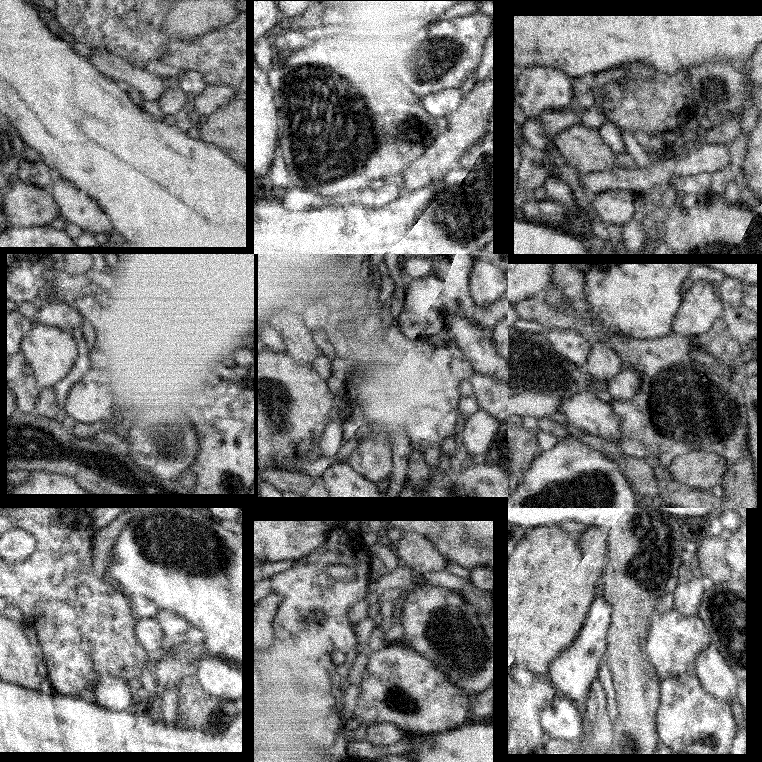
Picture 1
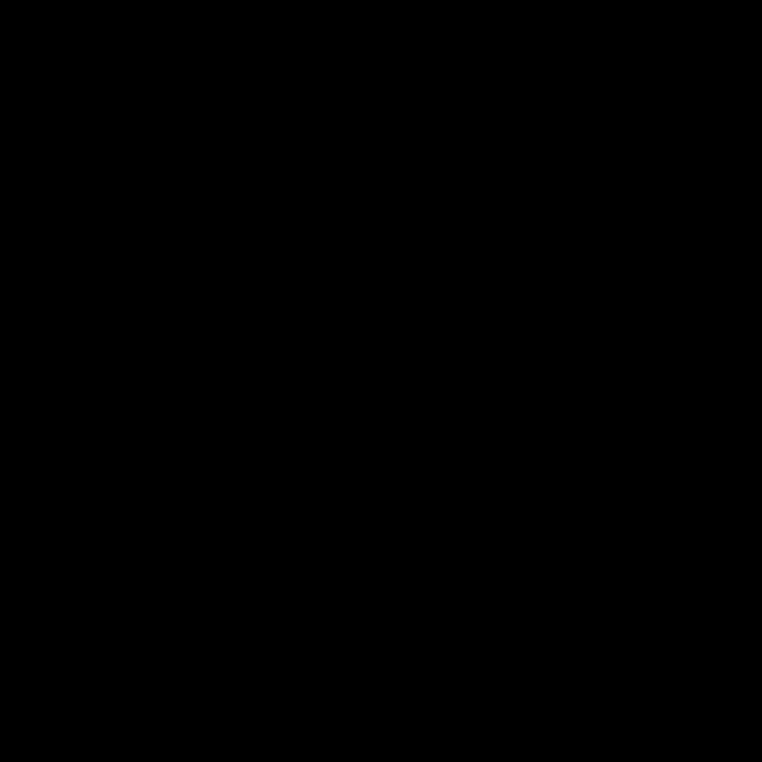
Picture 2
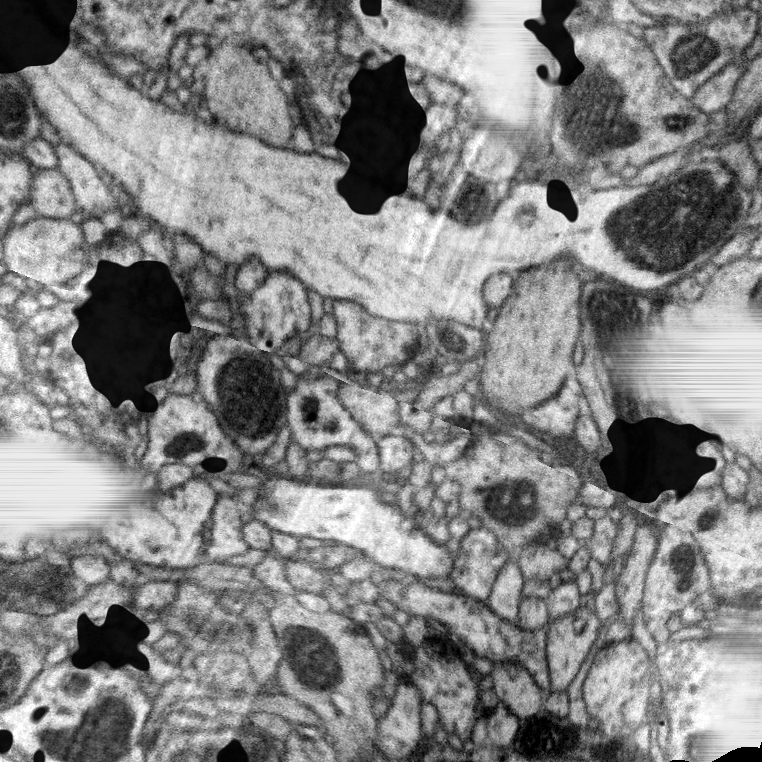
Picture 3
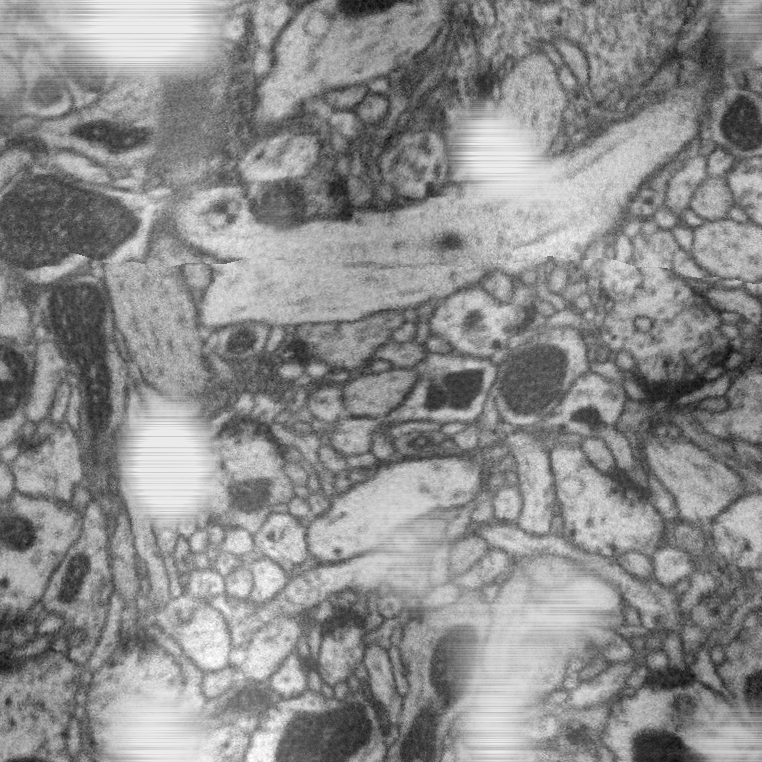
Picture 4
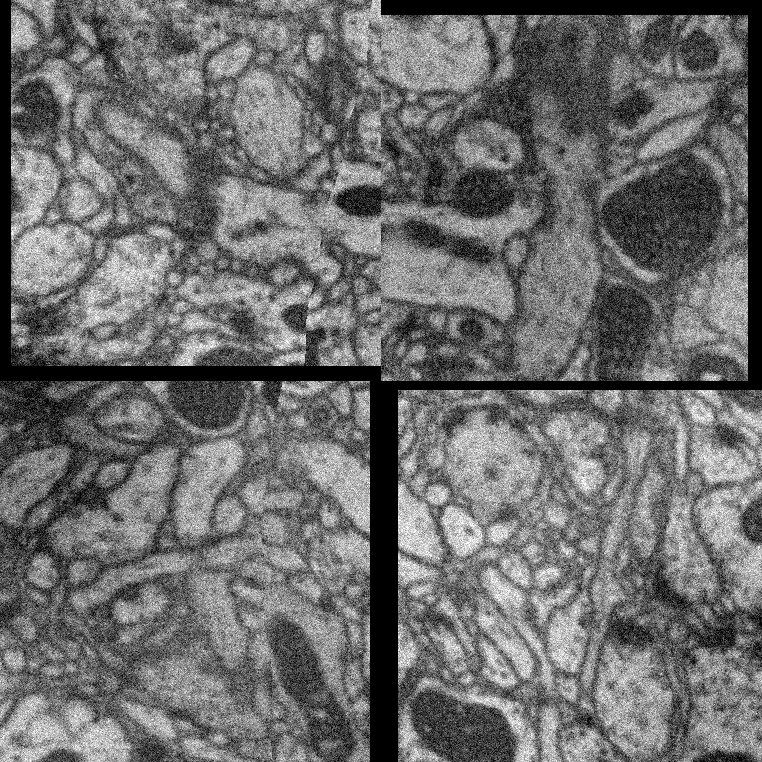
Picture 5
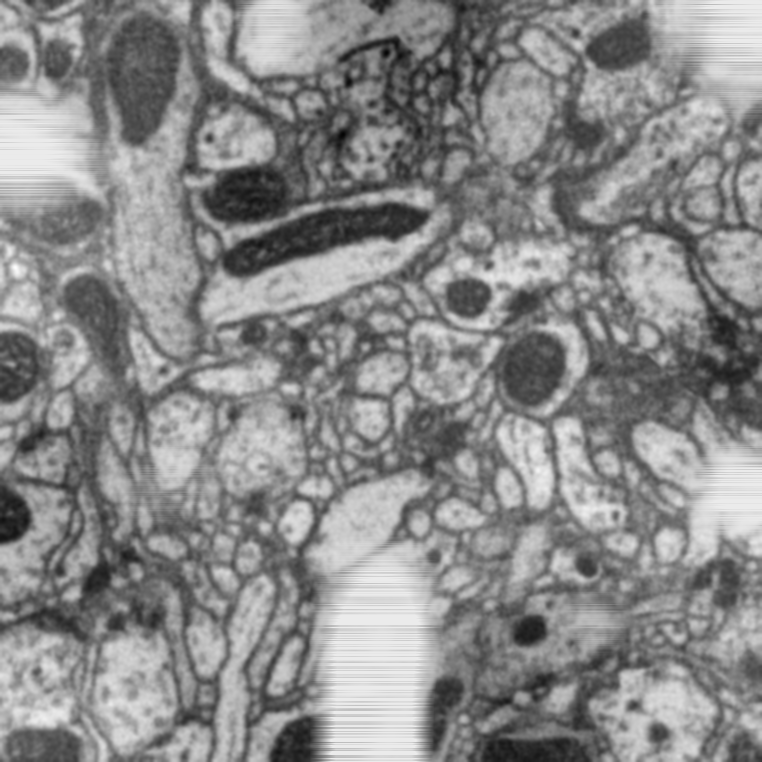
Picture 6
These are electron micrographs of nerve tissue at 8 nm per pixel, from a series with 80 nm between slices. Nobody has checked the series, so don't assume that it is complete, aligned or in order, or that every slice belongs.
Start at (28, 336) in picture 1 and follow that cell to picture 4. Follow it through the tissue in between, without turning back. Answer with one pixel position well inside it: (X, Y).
(200, 629)

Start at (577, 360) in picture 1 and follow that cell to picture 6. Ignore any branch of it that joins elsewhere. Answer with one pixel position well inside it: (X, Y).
(667, 543)

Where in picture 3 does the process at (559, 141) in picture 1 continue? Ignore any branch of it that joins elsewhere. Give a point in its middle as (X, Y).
(377, 410)

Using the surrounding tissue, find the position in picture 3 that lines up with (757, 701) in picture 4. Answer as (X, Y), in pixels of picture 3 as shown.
(5, 680)

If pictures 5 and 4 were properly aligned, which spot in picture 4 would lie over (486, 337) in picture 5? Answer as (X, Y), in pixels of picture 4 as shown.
(218, 352)

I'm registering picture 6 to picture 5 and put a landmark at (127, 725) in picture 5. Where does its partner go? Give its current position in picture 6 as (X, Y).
(596, 690)

